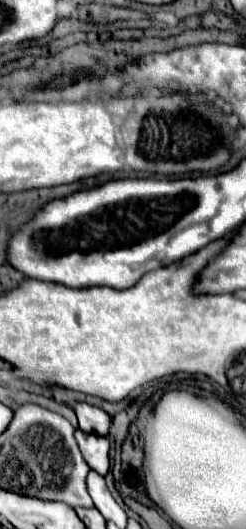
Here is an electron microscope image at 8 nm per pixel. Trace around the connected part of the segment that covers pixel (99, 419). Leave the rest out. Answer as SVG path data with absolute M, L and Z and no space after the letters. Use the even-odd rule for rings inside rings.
M77 403L75 413L77 413L77 419L79 419L79 427L85 433L97 433L97 435L109 433L111 417L103 409L87 405L87 403Z

